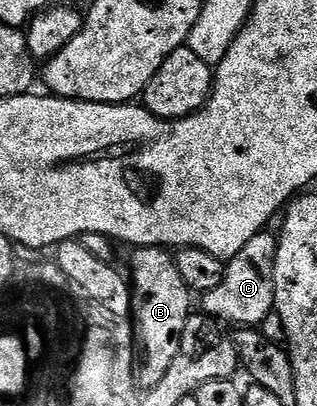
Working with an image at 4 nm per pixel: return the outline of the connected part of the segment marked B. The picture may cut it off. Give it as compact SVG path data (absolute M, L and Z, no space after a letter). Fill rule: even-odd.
M158 246L134 247L132 252L133 257L129 260L130 266L133 267L131 323L135 333L135 344L139 349L139 367L136 369L135 379L142 389L148 390L163 382L171 362L175 362L179 354L181 335L191 315L191 293L179 275L172 251Z

